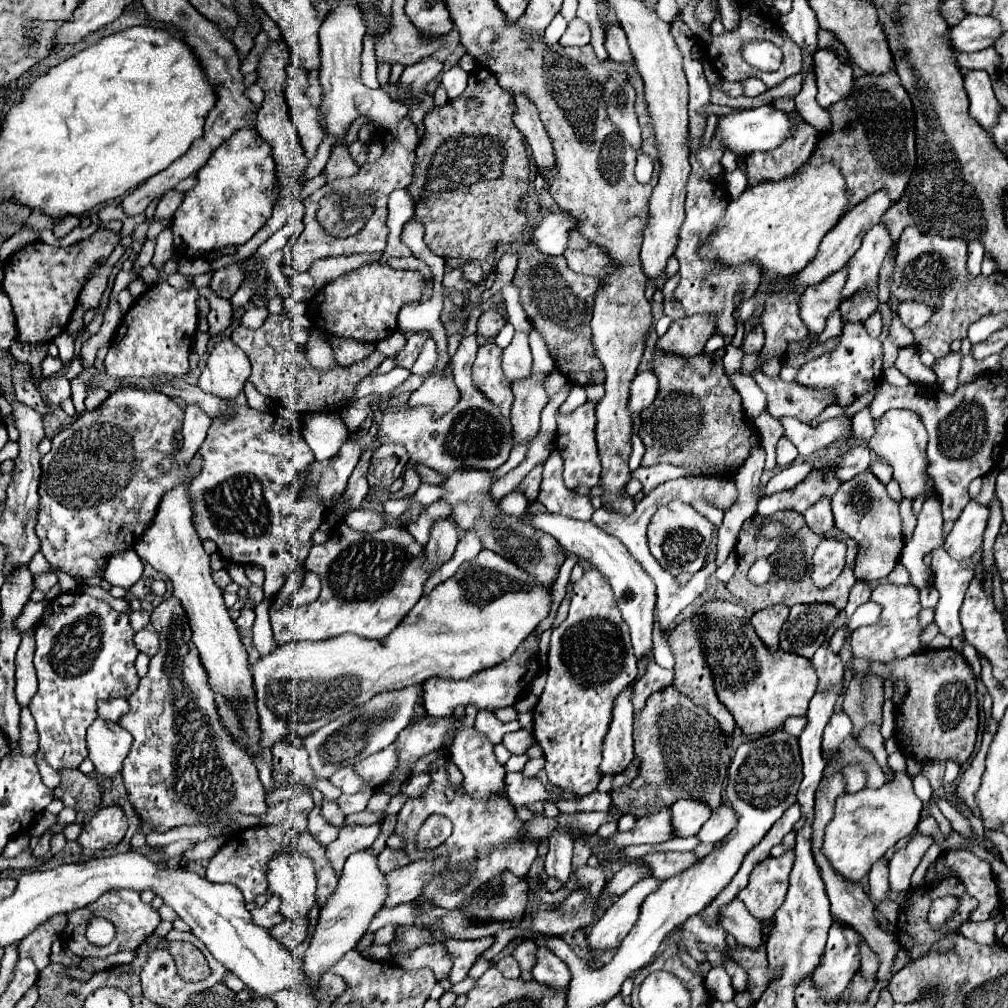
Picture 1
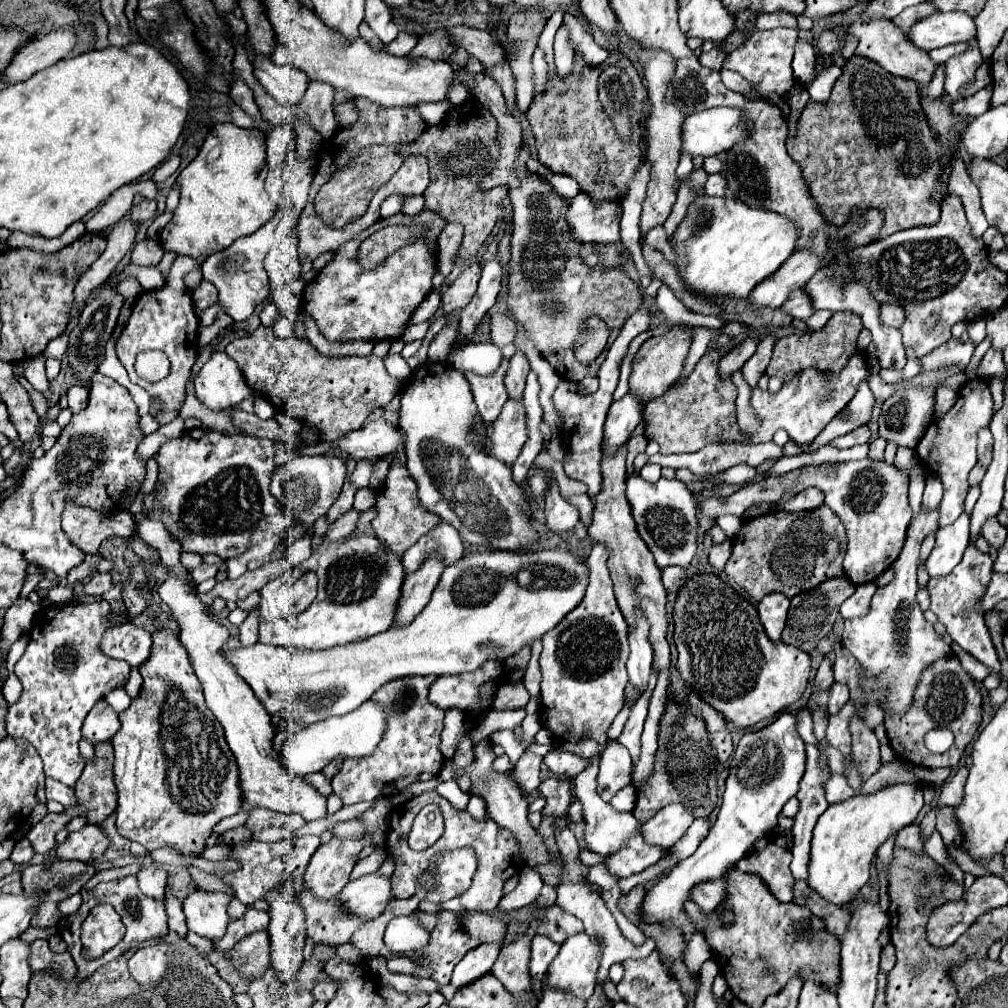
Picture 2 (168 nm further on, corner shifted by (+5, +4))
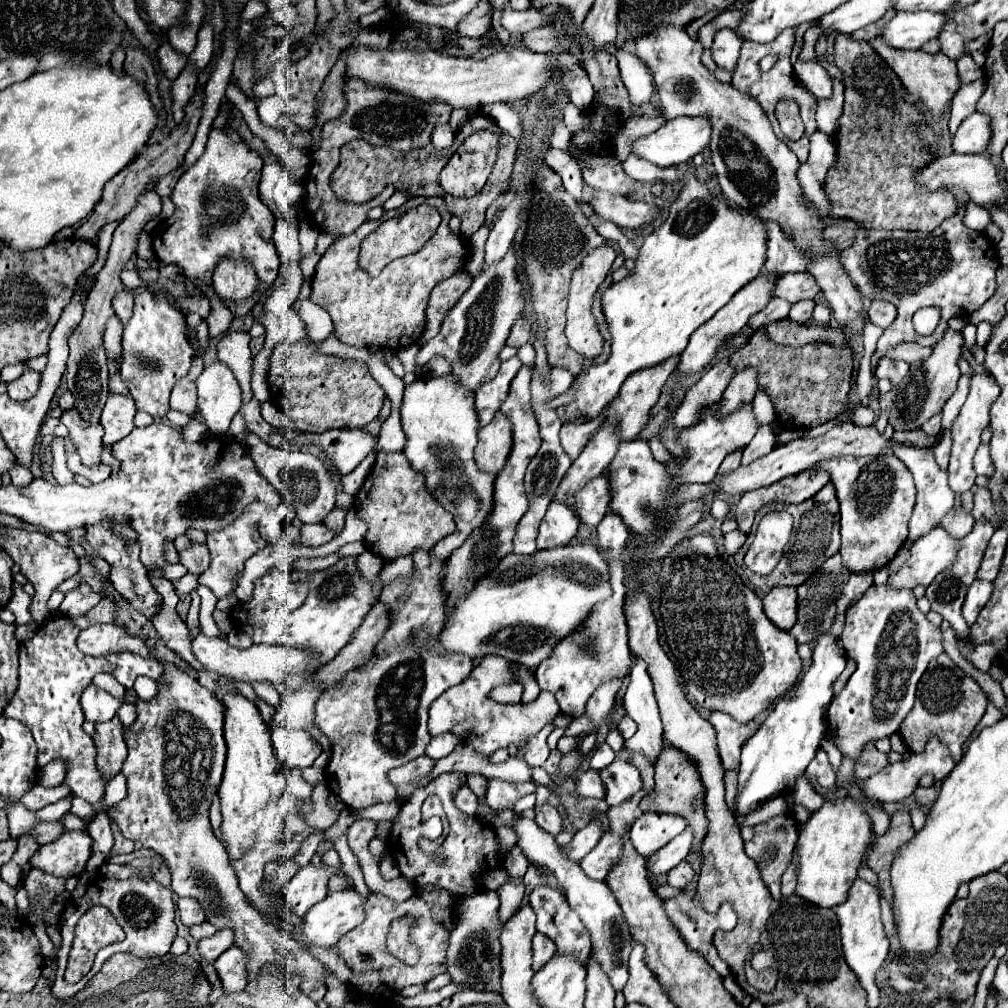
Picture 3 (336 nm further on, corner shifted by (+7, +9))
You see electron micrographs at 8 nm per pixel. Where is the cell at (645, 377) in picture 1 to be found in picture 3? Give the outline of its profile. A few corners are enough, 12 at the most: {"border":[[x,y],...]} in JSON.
{"border":[[601,428],[573,460],[555,498],[575,496],[607,470],[617,428]]}

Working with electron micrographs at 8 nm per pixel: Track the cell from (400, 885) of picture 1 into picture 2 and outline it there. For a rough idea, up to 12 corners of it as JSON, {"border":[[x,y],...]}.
{"border":[[369,873],[349,881],[337,899],[375,919],[393,899],[393,879]]}

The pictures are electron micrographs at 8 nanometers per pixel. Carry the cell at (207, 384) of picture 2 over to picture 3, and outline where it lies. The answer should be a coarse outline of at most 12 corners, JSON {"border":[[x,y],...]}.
{"border":[[223,362],[197,378],[197,408],[225,434],[241,408],[239,384]]}

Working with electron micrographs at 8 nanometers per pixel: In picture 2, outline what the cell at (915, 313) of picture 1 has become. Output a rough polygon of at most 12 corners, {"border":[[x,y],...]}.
{"border":[[881,305],[885,325],[903,325],[905,313],[899,305]]}

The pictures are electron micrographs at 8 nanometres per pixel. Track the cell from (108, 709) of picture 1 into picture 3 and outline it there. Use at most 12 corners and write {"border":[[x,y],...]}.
{"border":[[97,674],[93,684],[107,690],[111,696],[121,698],[125,686],[121,686],[109,674]]}

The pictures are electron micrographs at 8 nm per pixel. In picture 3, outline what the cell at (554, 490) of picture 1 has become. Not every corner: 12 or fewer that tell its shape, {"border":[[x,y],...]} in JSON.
{"border":[[553,500],[541,520],[537,548],[567,546],[579,518]]}

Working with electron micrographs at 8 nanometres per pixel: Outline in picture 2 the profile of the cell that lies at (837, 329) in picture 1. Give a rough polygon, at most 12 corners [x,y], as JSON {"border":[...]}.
{"border":[[815,311],[807,325],[811,331],[823,329],[831,311]]}

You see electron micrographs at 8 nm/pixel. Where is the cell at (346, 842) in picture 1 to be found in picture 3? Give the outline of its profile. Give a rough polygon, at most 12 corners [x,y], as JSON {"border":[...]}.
{"border":[[307,864],[281,889],[293,916],[327,896],[335,870]]}

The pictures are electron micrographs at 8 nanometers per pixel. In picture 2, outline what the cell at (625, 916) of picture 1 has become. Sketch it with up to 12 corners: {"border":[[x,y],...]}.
{"border":[[571,935],[547,981],[587,999],[601,961],[599,939]]}

